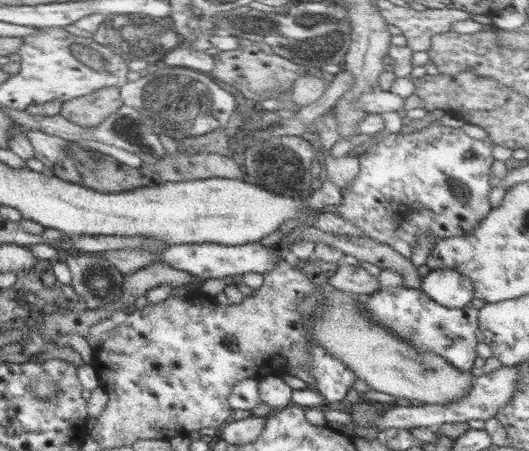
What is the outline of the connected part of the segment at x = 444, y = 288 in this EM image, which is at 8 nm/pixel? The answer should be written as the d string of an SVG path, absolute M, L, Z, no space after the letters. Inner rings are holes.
M432 269L421 278L419 290L432 301L448 308L470 305L473 287L469 278L452 269Z

